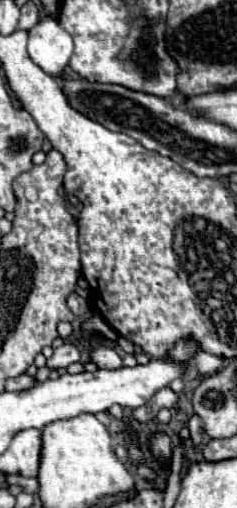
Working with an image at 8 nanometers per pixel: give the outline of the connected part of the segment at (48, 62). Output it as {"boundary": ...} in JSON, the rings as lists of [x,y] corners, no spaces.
{"boundary":[[[45,17],[31,29],[29,55],[45,73],[63,77],[73,55],[73,39],[55,19]]]}

